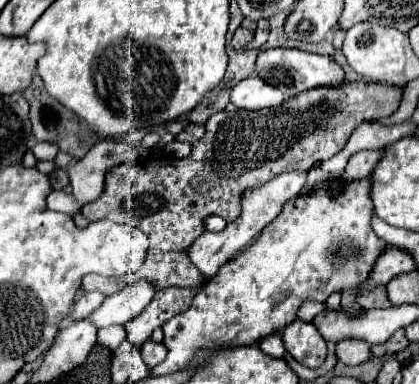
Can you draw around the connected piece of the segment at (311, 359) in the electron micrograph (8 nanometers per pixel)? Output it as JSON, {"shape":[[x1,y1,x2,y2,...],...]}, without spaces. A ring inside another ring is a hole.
{"shape":[[295,320,283,330,283,344,285,350,307,368,321,368,325,362,327,346,313,324]]}

